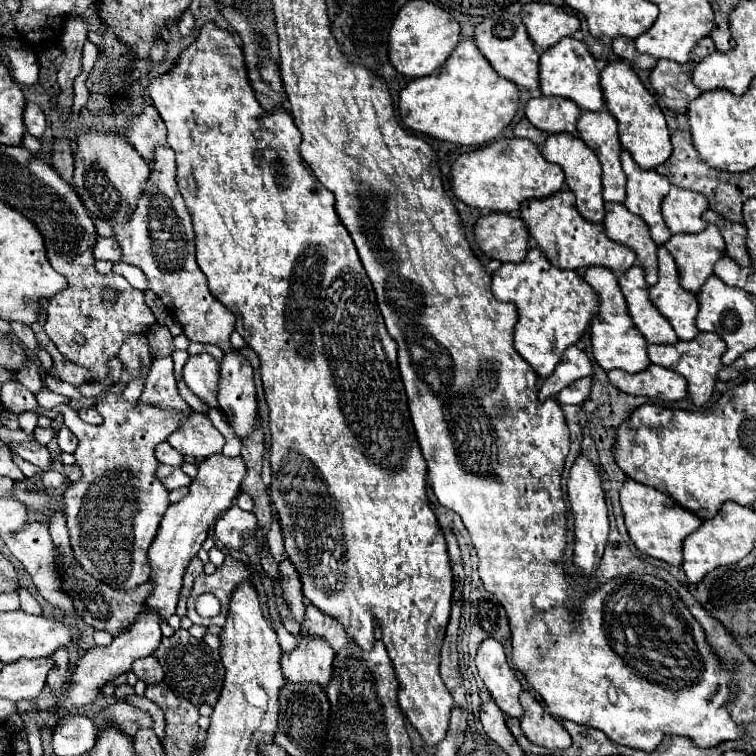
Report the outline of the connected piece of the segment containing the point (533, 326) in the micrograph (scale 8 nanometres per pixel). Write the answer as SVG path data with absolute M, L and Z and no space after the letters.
M537 247L529 249L521 263L503 263L491 277L491 293L495 295L497 301L515 303L519 313L519 319L515 325L515 351L543 379L549 377L549 373L553 373L557 361L561 359L561 353L583 335L583 331L589 327L593 313L597 313L597 295L583 281L583 277L579 277L575 271L551 269L551 263Z

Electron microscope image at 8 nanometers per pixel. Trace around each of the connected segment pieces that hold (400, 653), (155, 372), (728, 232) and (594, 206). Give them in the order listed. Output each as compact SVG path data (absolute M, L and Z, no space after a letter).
M207 23L201 27L197 41L191 43L191 47L179 55L179 61L171 73L153 79L153 83L149 85L149 95L153 99L155 109L159 111L161 119L167 125L167 141L177 155L177 185L185 199L187 211L193 217L197 265L207 277L211 295L217 301L221 301L231 313L235 313L237 331L261 361L259 371L263 379L265 401L269 405L269 431L271 431L273 481L269 485L269 495L283 531L285 553L301 577L303 595L319 611L337 619L345 627L349 639L357 643L363 651L369 651L369 637L373 637L373 627L375 623L379 623L383 633L383 643L389 651L389 657L393 661L401 685L399 705L425 743L439 743L449 729L449 715L453 707L453 697L439 675L439 653L451 611L451 591L453 591L451 565L437 517L427 505L427 493L425 493L427 463L421 455L415 429L411 425L407 395L397 365L397 343L385 329L383 317L375 301L373 285L361 265L361 259L347 229L343 229L343 223L335 213L335 197L305 167L299 153L301 133L295 127L291 115L285 109L279 109L271 115L263 111L247 79L241 47L235 43L229 31L215 27L215 23Z
M155 357L149 377L145 381L139 403L155 405L161 409L173 409L181 417L189 415L191 407L183 401L177 391L177 381L173 377L173 359L171 357Z
M711 209L703 213L703 219L707 223L713 223L721 231L721 235L725 239L725 255L731 257L739 267L749 267L751 259L747 255L747 245L745 245L745 235L747 235L745 225L727 223L721 215L713 213Z
M569 133L549 135L541 149L541 155L549 163L555 163L563 169L565 183L575 193L577 211L581 213L581 217L593 223L601 223L603 221L603 197L601 197L601 163L597 161L597 155L579 137L573 137Z

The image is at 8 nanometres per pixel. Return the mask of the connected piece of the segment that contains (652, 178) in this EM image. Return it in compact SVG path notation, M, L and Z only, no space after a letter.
M627 151L621 153L621 165L627 175L625 207L631 213L639 215L651 231L651 239L657 245L663 245L671 237L671 233L661 217L661 201L667 195L671 183L657 171L639 169L639 165Z

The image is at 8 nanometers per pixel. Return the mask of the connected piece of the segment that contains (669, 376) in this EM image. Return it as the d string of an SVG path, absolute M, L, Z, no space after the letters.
M649 365L641 373L625 373L613 369L607 373L609 383L623 393L629 395L647 395L657 397L661 401L679 401L687 397L687 381L679 373L671 369L663 369L661 365Z

